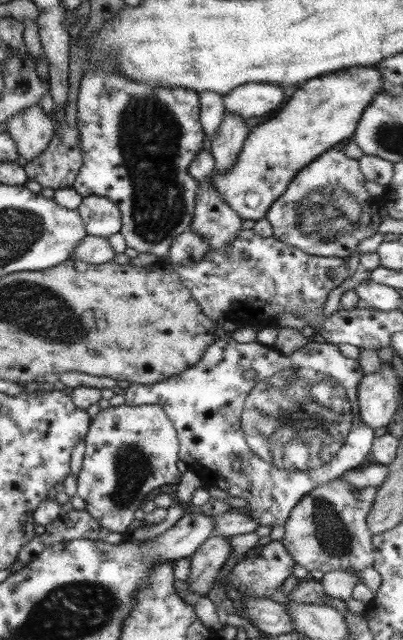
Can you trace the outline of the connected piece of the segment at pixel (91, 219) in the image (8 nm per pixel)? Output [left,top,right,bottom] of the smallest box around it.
[76,195,120,238]

